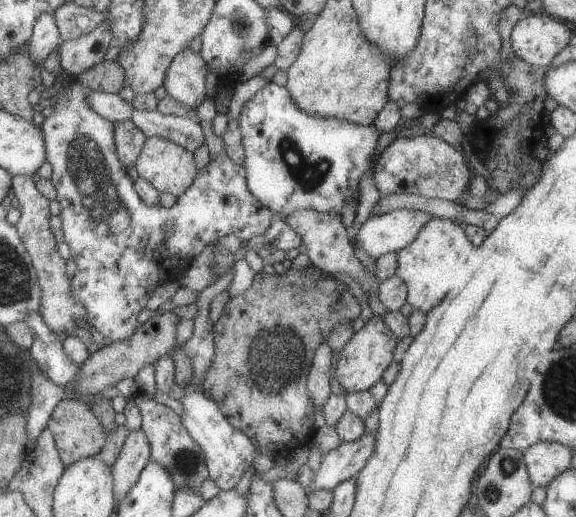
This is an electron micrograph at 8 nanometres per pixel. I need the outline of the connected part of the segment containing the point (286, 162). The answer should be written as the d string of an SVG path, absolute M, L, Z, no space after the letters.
M272 82L264 85L251 96L241 107L241 115L237 120L241 144L244 152L244 171L246 187L249 193L263 207L267 207L274 217L285 220L291 211L311 209L316 213L335 213L340 215L341 209L355 200L359 200L359 177L367 173L371 162L377 155L377 139L380 132L375 125L353 125L337 119L321 119L307 116L297 109L297 105L289 97L285 87L278 87Z

